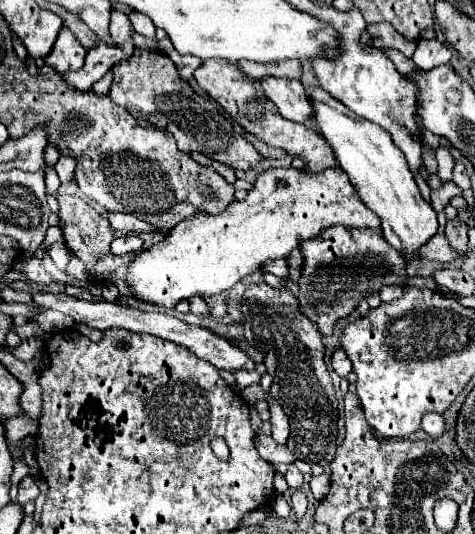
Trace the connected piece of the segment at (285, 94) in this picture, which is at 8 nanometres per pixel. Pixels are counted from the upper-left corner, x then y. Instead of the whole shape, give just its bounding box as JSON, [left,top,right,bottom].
[262,78,314,124]

